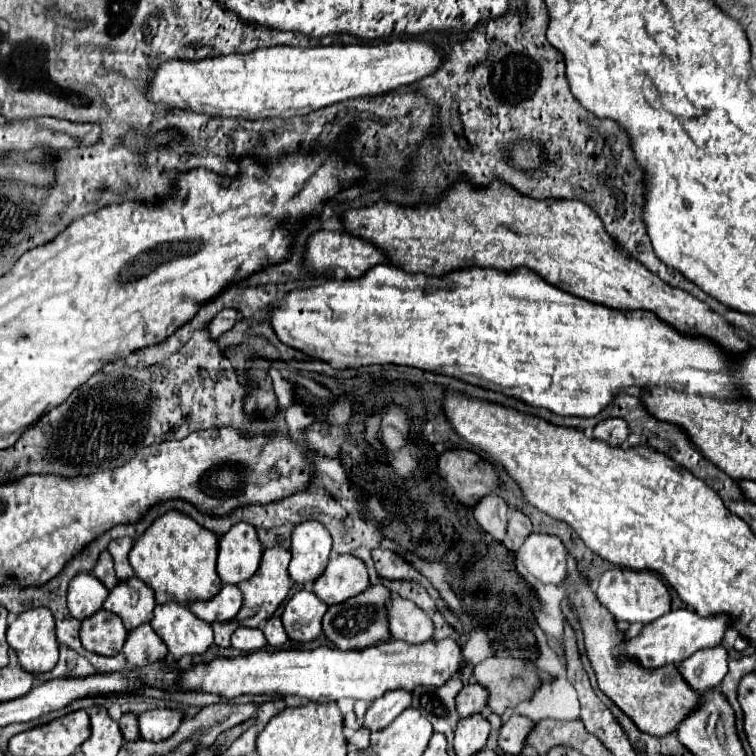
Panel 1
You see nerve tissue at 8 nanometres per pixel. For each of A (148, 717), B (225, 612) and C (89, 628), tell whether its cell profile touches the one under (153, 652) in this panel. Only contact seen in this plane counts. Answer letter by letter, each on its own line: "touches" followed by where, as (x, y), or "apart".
A: apart
B: apart
C: touches (124, 642)

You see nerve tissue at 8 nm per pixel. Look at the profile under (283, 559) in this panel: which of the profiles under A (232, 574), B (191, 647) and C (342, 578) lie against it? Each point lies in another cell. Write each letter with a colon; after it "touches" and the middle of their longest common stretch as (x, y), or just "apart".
A: touches (255, 571)
B: touches (213, 633)
C: apart

